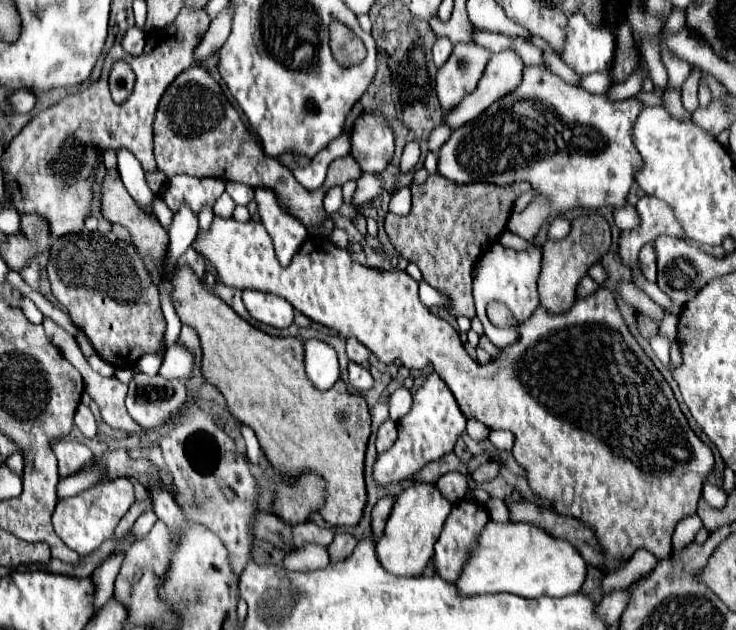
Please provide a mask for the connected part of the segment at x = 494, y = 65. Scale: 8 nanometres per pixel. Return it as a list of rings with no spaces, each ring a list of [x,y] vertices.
[[[513,49],[491,55],[477,89],[445,115],[445,123],[451,129],[457,129],[475,119],[491,103],[495,103],[499,97],[507,95],[511,89],[515,89],[515,85],[519,85],[519,81],[523,79],[523,67],[523,59]]]

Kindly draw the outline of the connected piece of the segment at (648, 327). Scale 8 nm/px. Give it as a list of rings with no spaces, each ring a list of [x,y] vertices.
[[[637,313],[637,315],[635,315],[635,321],[637,321],[639,333],[641,333],[645,339],[651,339],[651,337],[657,333],[657,329],[659,329],[659,325],[657,325],[651,317],[647,317],[647,315]]]

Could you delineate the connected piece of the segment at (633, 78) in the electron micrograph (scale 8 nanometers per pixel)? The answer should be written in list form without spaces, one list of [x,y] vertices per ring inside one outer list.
[[[646,64],[642,66],[642,71],[633,73],[623,83],[611,87],[608,92],[609,99],[616,101],[627,98],[638,98],[642,91],[642,82],[644,79],[643,71],[645,70],[648,70]]]

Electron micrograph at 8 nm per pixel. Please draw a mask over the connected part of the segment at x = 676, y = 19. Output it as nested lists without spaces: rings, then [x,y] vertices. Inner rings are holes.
[[[673,9],[667,19],[669,31],[681,31],[685,27],[685,9]]]

